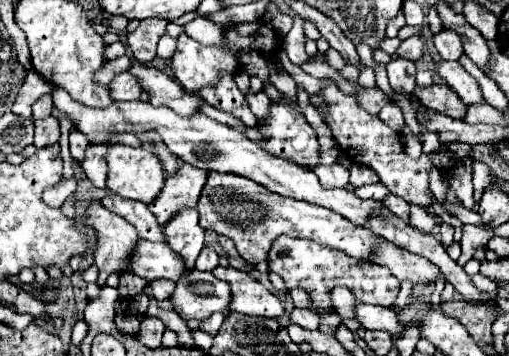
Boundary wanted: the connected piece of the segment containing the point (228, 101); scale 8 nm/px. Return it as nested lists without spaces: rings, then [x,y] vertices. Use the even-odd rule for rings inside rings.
[[[221,73],[221,79],[213,87],[201,87],[201,91],[197,91],[197,95],[205,103],[209,103],[211,107],[225,111],[225,113],[231,113],[245,127],[255,127],[257,119],[249,111],[249,105],[245,103],[245,95],[237,89],[231,73]]]

